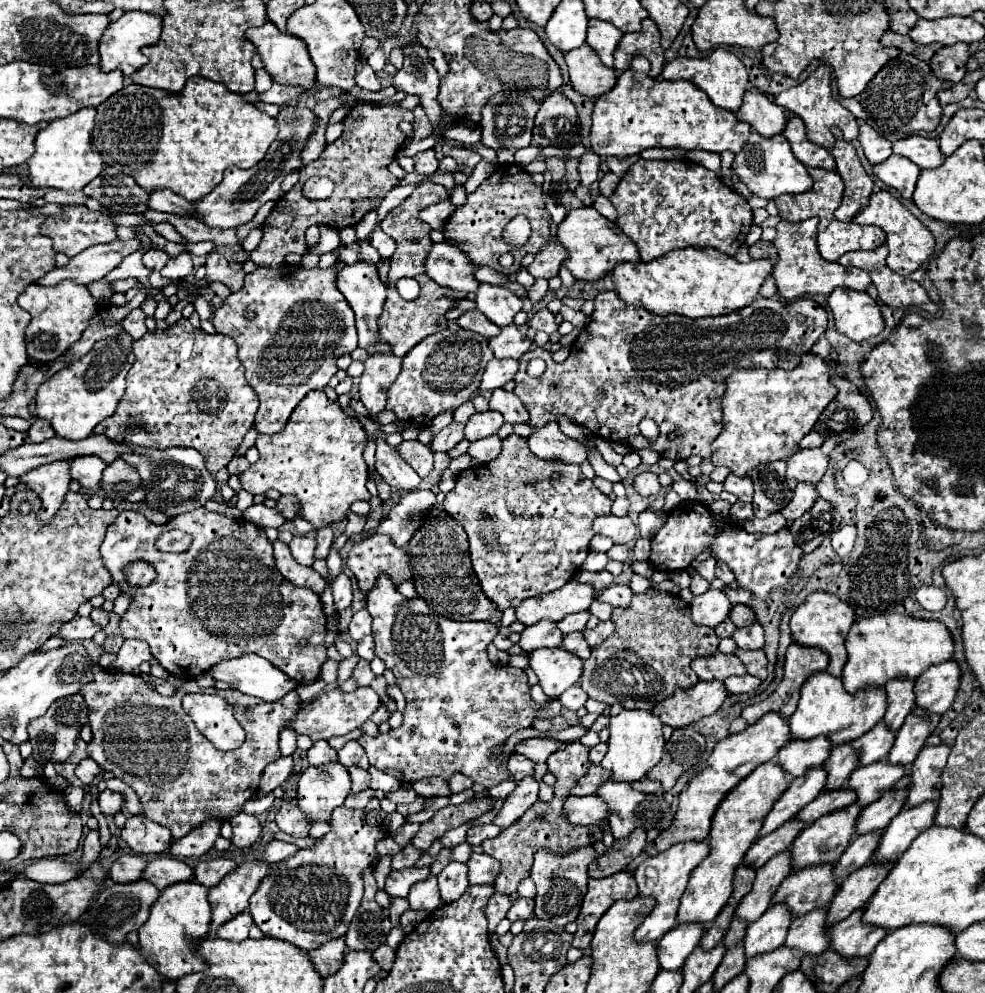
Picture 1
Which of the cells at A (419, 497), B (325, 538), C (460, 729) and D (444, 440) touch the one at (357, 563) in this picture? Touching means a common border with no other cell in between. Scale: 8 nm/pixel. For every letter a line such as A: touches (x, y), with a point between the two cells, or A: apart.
A: touches (392, 542)
B: apart
C: touches (376, 576)
D: apart

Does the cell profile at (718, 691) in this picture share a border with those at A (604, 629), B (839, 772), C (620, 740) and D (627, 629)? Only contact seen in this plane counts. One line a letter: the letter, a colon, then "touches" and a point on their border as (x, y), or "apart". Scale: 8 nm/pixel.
A: apart
B: apart
C: touches (657, 716)
D: touches (675, 690)

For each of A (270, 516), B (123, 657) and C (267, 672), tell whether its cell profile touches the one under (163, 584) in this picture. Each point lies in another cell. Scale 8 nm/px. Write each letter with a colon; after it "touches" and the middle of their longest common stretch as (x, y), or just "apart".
A: touches (253, 523)
B: touches (145, 642)
C: touches (259, 656)

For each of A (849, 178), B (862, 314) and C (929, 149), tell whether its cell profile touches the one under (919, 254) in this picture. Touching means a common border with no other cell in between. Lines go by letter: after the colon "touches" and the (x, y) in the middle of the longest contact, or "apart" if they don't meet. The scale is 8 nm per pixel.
A: touches (864, 206)
B: apart
C: apart

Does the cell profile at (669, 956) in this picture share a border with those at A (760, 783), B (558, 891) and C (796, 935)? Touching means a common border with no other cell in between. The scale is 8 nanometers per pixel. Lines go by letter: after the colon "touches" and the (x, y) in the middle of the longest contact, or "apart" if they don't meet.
A: touches (691, 923)
B: apart
C: apart

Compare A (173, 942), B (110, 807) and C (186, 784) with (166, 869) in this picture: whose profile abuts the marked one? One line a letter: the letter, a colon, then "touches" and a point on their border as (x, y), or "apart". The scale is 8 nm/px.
A: touches (176, 882)
B: apart
C: apart

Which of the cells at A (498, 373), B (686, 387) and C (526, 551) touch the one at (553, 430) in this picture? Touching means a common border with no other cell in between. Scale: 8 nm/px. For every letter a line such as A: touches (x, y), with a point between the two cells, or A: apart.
A: apart
B: touches (544, 423)
C: touches (548, 459)

